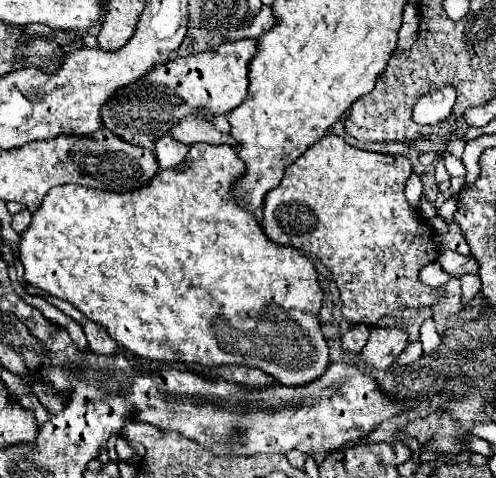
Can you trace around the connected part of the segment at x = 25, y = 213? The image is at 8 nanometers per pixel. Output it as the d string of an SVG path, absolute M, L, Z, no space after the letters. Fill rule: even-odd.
M23 208L21 212L13 214L13 222L11 222L11 226L13 226L13 230L15 230L17 234L21 234L21 232L29 226L29 222L31 222L31 212L29 212L27 208Z

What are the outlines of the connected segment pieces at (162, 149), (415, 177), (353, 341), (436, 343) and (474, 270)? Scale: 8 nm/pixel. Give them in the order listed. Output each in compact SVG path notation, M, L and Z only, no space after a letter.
M161 136L155 144L155 156L157 156L157 164L159 168L173 168L177 166L179 162L185 160L185 154L187 154L187 146L177 142L175 138L171 136Z
M411 174L409 176L409 180L407 180L407 188L405 188L405 196L409 198L409 202L411 202L411 206L419 206L419 196L421 196L421 192L423 192L423 184L421 184L421 176L419 174Z
M355 324L351 326L343 336L343 352L347 354L359 354L369 338L369 326L367 324Z
M427 318L427 320L423 322L423 346L425 346L425 352L427 352L427 354L439 352L441 336L439 336L439 334L437 334L437 330L435 330L433 318Z
M443 250L437 258L437 262L443 266L443 270L447 270L451 276L455 278L461 278L463 274L479 274L479 268L477 268L477 260L471 256L461 256L457 252L451 252L451 250Z

